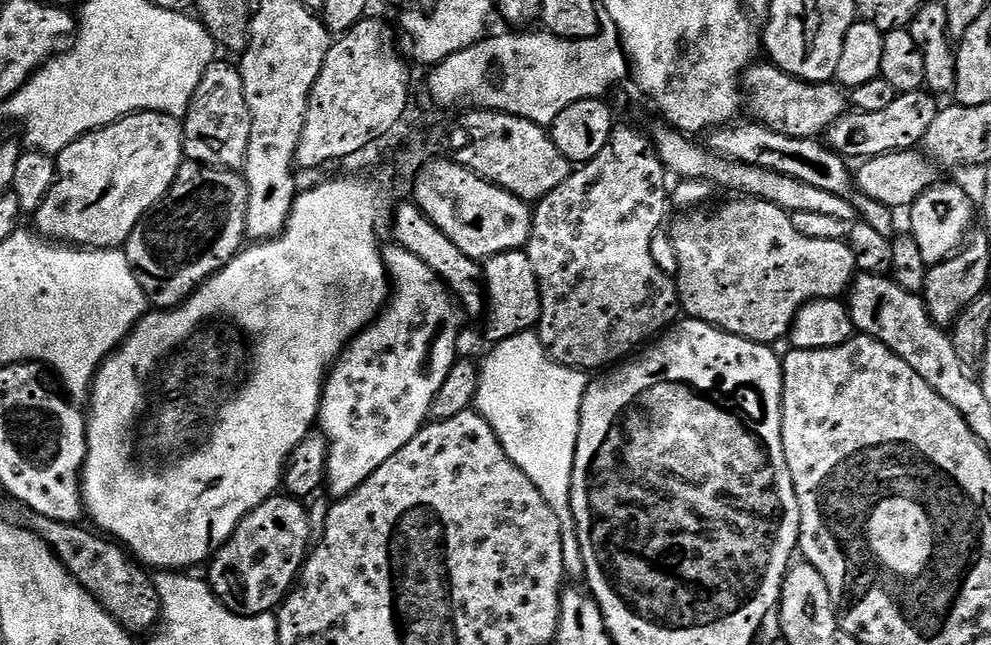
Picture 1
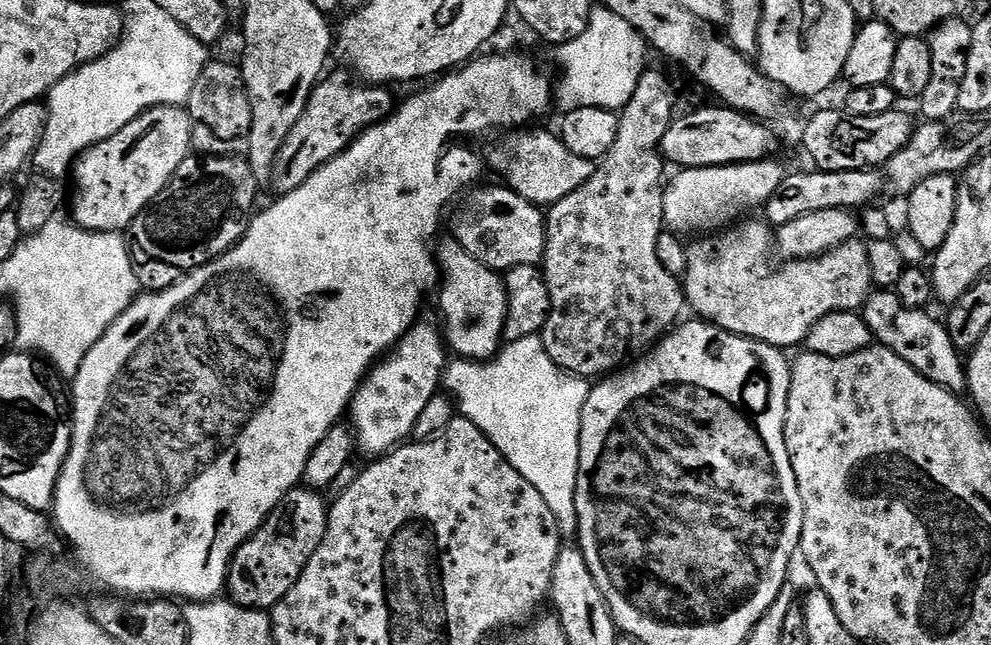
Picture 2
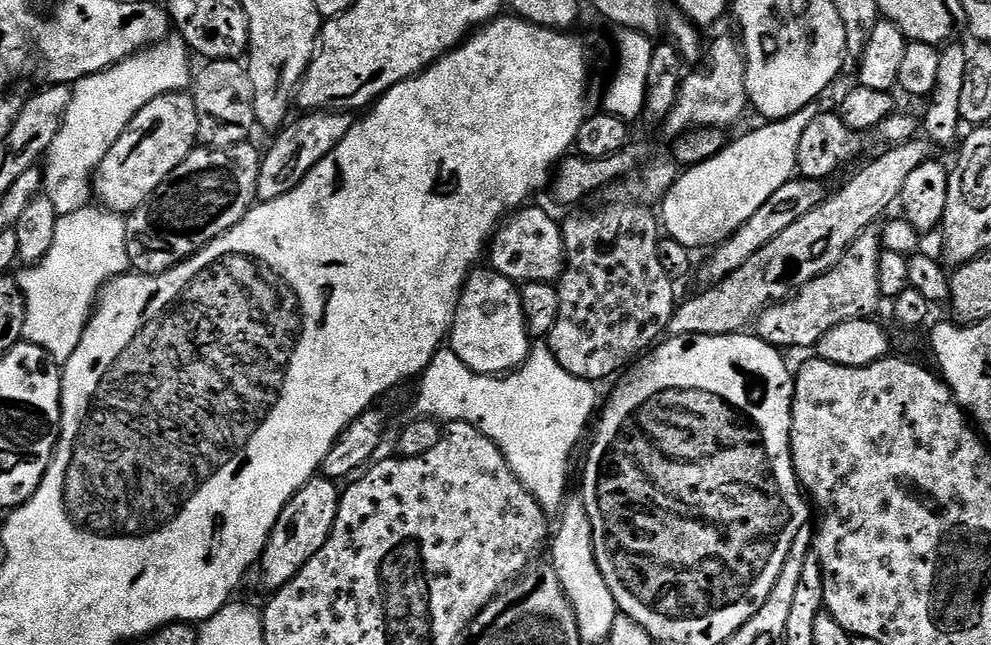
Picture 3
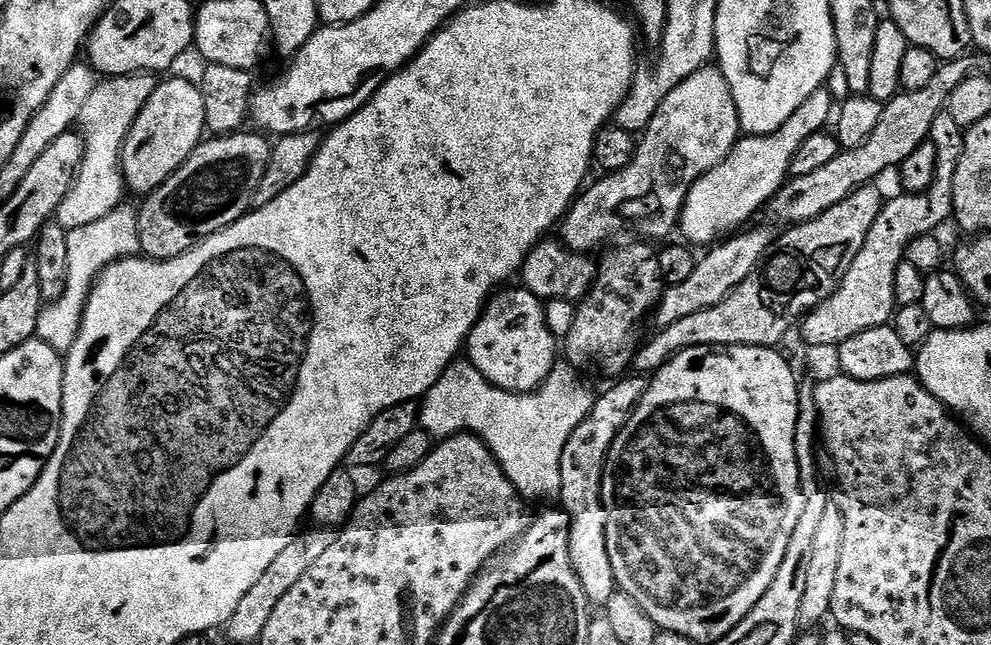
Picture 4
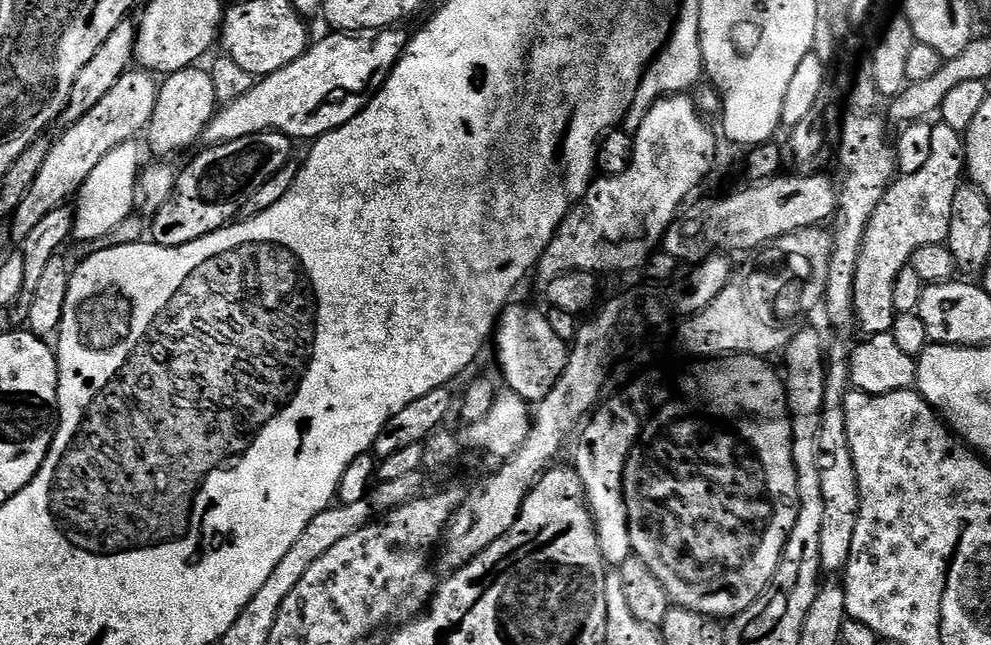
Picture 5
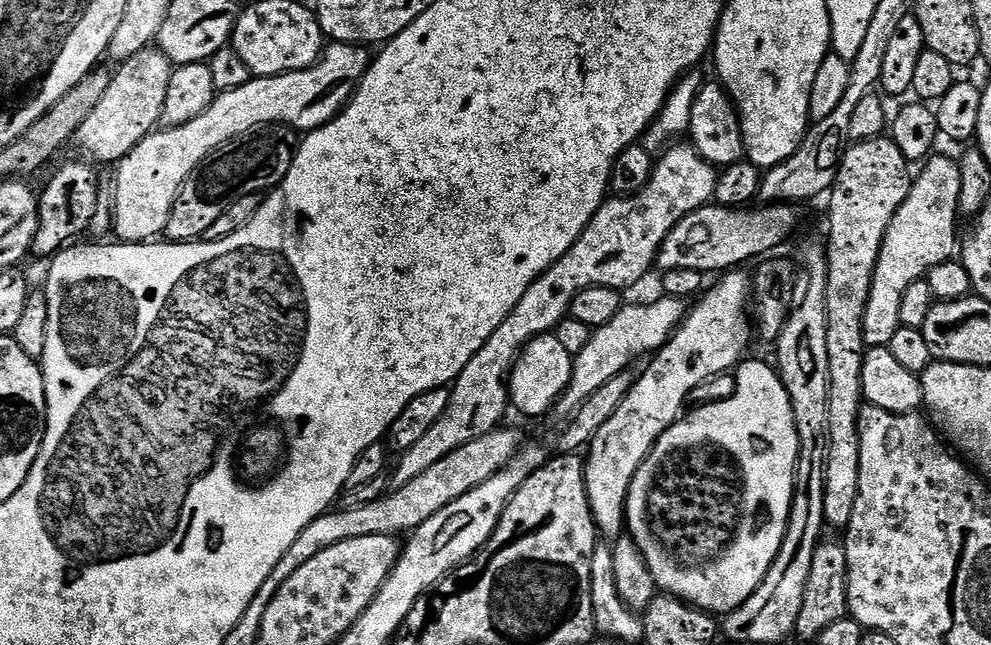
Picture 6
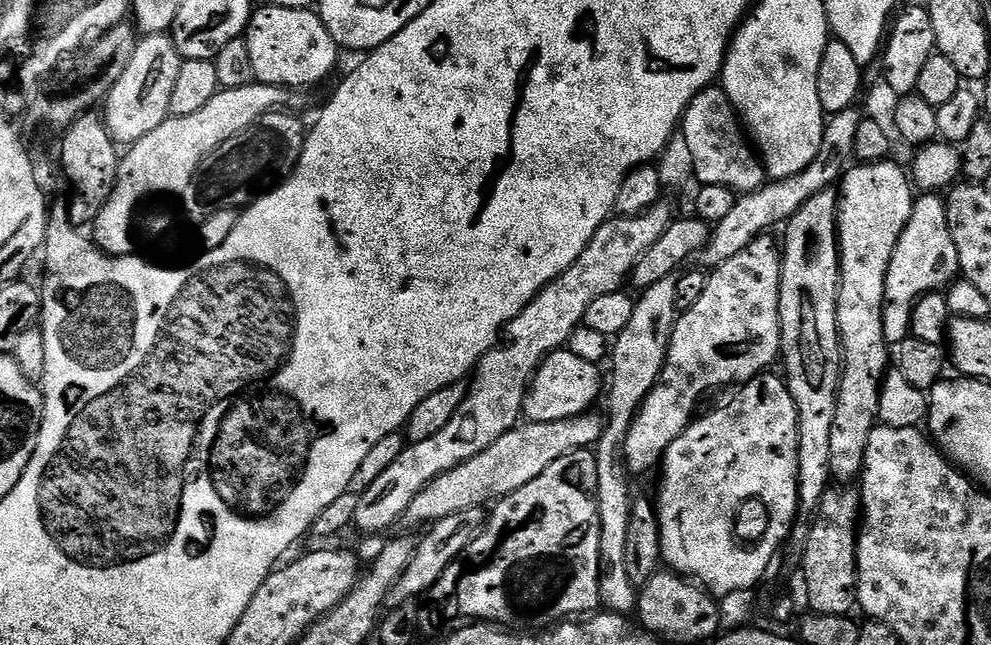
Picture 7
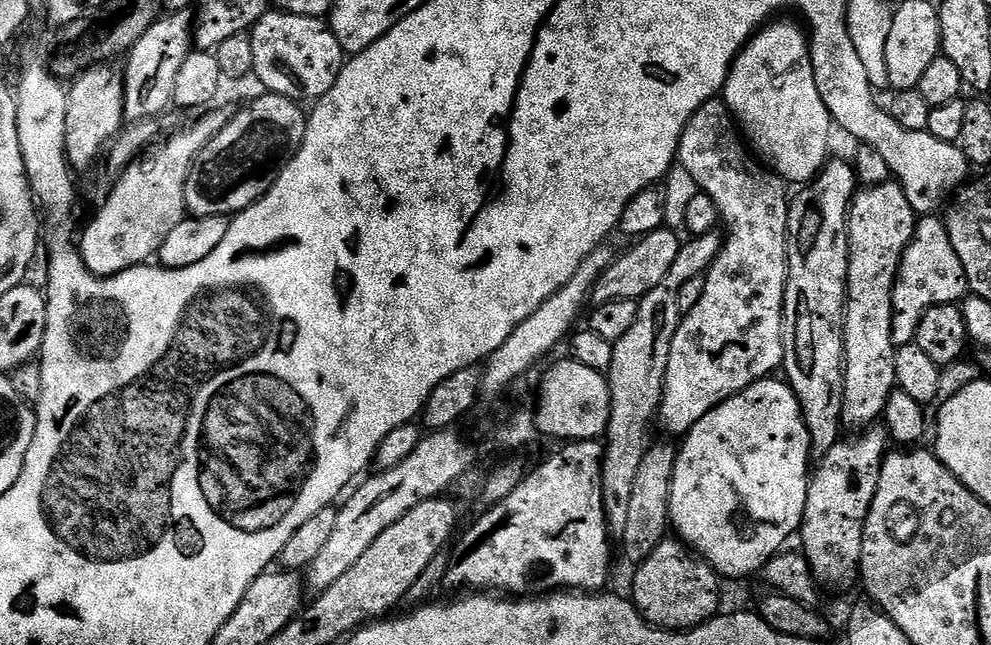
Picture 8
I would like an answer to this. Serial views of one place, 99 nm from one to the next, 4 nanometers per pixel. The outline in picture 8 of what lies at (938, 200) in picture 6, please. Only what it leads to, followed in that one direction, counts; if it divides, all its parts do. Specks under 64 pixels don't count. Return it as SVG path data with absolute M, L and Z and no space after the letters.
M936 214L917 219L916 233L906 246L900 273L896 275L896 285L892 291L894 346L901 348L915 341L918 322L922 322L922 314L926 314L926 310L943 304L960 304L969 292L966 270L962 270L962 261L958 259L954 246L950 246L950 234L943 219Z

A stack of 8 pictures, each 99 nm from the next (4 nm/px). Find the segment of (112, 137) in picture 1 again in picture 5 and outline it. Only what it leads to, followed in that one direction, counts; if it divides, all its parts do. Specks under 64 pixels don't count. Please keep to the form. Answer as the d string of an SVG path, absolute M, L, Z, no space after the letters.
M193 66L167 73L156 93L156 105L146 129L148 148L156 155L153 157L168 158L171 152L180 152L190 147L195 140L199 141L208 121L217 111L218 101L214 94L211 71L204 69L203 72L200 66Z

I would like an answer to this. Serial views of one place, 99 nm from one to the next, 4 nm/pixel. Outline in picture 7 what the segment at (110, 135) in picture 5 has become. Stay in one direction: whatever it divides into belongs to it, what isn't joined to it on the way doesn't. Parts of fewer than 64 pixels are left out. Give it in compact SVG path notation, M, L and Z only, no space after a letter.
M171 35L144 36L137 43L130 66L122 70L122 78L114 82L103 101L102 119L108 132L120 146L137 144L150 130L162 126L170 115L170 94L174 94L174 81L182 61Z

